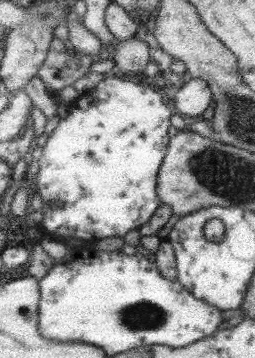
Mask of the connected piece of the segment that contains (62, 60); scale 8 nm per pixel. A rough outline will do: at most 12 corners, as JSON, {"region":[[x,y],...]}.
{"region":[[50,48],[39,76],[60,91],[90,72],[96,57]]}

